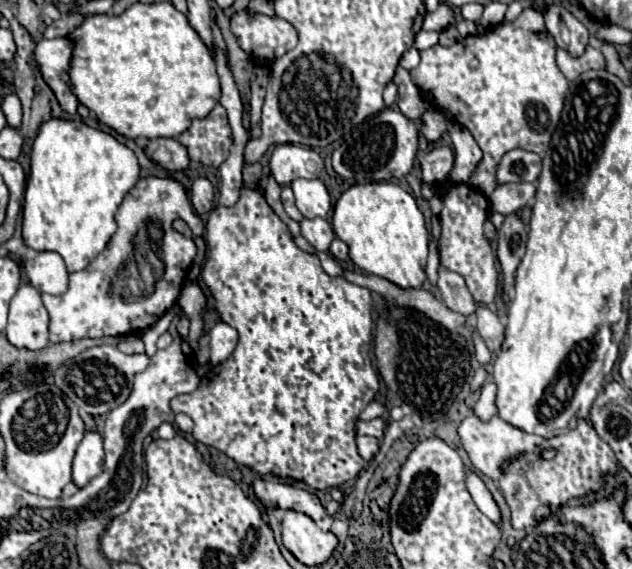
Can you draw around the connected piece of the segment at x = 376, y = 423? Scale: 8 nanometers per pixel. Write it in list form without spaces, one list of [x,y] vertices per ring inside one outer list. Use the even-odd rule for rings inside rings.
[[[372,418],[372,420],[358,420],[356,424],[356,432],[358,434],[366,434],[366,436],[376,436],[378,440],[382,440],[384,434],[384,420],[382,418]]]

